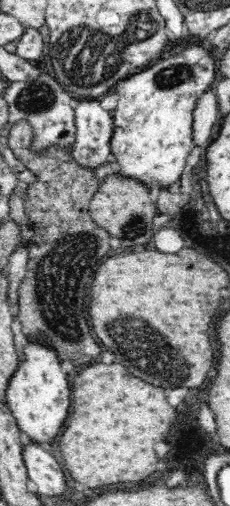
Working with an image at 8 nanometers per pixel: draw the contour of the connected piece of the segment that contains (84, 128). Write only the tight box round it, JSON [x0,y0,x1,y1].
[71,99,113,170]

